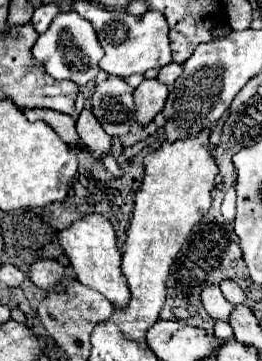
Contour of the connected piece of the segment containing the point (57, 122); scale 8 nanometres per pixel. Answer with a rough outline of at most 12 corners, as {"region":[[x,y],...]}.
{"region":[[23,109],[29,121],[45,121],[67,143],[81,139],[75,119],[51,109]]}

